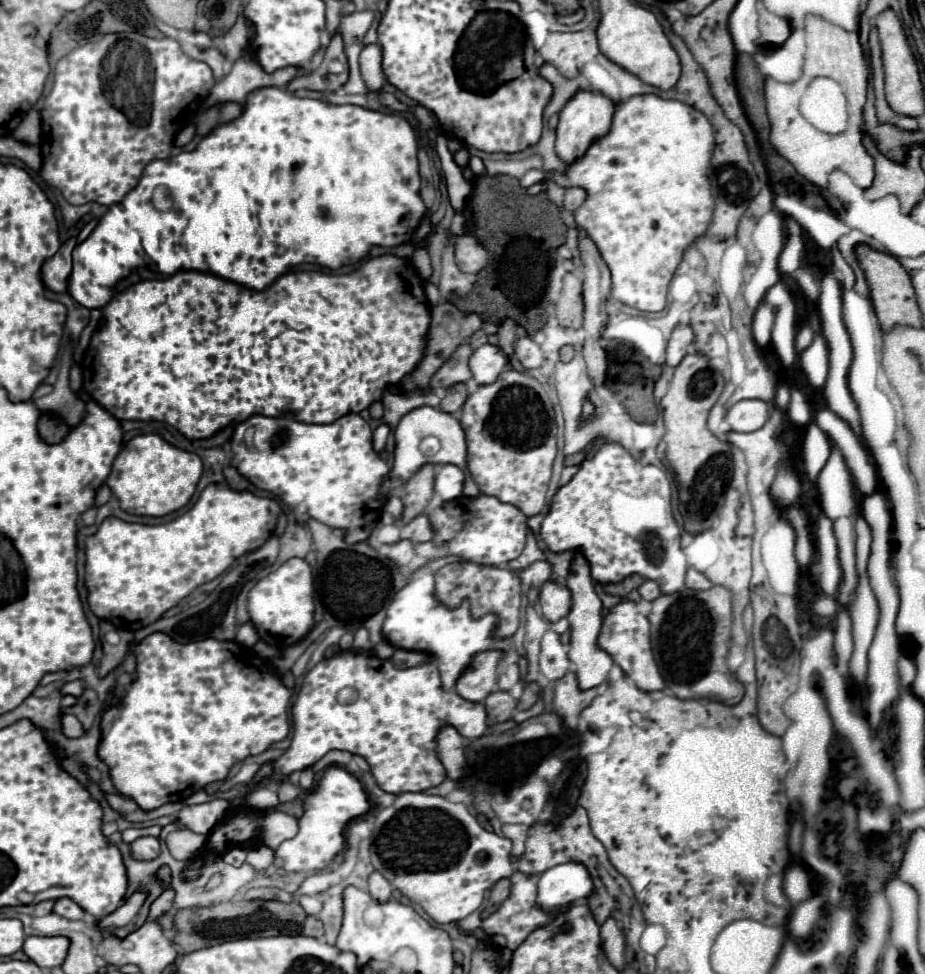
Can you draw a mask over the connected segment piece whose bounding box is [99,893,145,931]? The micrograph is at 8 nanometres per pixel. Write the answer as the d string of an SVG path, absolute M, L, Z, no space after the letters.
M135 893L135 895L131 895L115 913L99 919L99 925L101 925L105 931L111 931L111 929L115 929L115 927L127 925L131 919L135 919L135 915L137 915L139 907L143 905L143 901L145 901L145 893Z

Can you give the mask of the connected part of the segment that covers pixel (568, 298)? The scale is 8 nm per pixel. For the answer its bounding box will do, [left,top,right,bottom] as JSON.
[557,273,583,329]

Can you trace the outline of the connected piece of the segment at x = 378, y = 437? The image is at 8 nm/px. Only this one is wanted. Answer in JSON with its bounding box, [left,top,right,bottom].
[373,423,391,451]

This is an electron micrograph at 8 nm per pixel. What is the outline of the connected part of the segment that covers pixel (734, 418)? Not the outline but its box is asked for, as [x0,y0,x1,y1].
[725,399,769,431]

